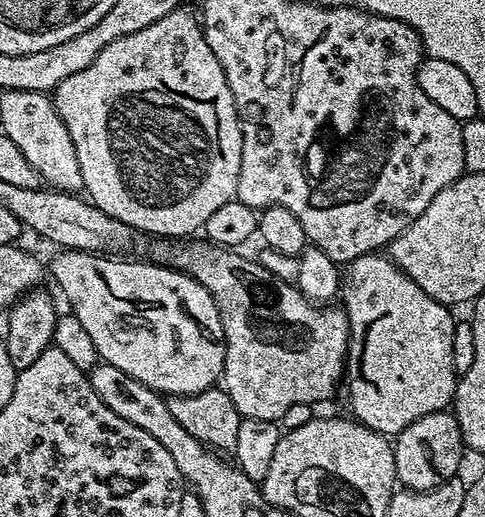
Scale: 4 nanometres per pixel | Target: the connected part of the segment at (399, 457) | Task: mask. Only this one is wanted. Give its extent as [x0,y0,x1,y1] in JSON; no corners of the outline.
[393,410,467,491]

